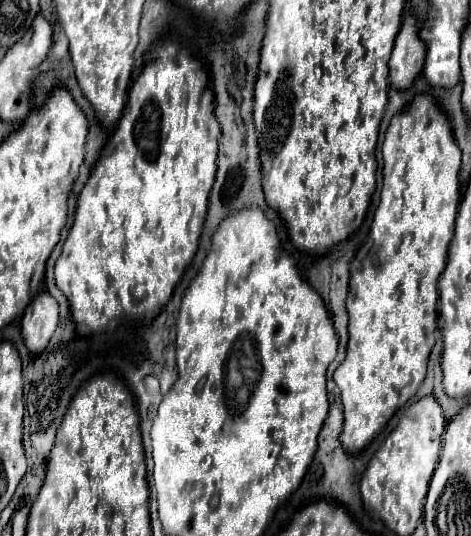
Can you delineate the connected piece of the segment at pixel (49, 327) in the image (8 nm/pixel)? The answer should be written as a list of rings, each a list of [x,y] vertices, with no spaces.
[[[38,292],[22,316],[22,336],[32,354],[46,348],[58,326],[58,302],[46,292]]]

